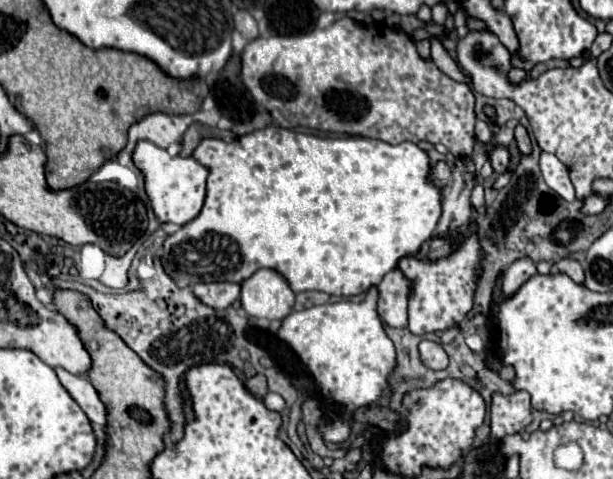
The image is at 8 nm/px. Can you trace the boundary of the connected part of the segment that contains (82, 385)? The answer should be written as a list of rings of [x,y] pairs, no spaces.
[[[57,367],[55,369],[63,387],[73,395],[73,399],[81,405],[81,409],[85,411],[85,415],[89,415],[91,423],[99,423],[99,425],[107,425],[107,415],[109,409],[107,405],[101,401],[97,389],[91,385],[87,375],[71,375],[65,369]]]

